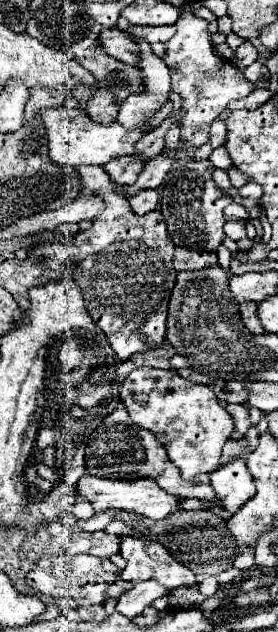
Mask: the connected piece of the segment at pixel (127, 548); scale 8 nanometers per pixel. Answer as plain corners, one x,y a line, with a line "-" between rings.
121,536
119,552
127,560
127,566
121,572
123,580
127,582
137,584
153,578
175,590
197,580
197,576
189,568
179,564
159,542
135,536

